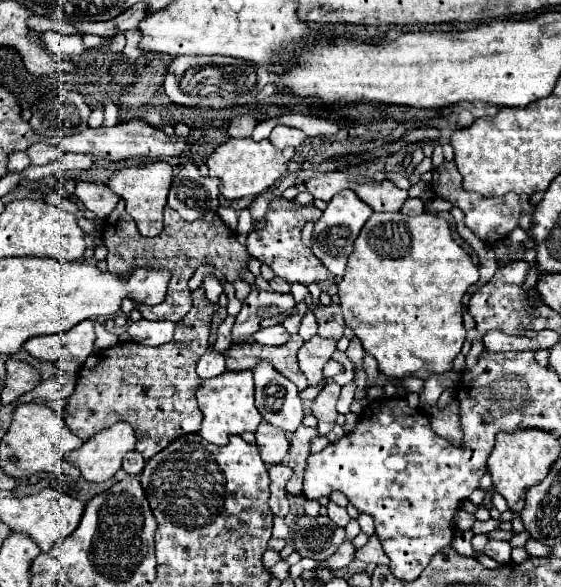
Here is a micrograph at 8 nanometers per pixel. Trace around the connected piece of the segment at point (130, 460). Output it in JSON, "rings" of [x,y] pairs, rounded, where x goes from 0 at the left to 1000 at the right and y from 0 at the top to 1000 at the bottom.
{"rings":[[[230,768],[223,779],[219,779],[219,802],[226,809],[248,809],[258,796],[258,782],[244,772],[244,768]]]}

